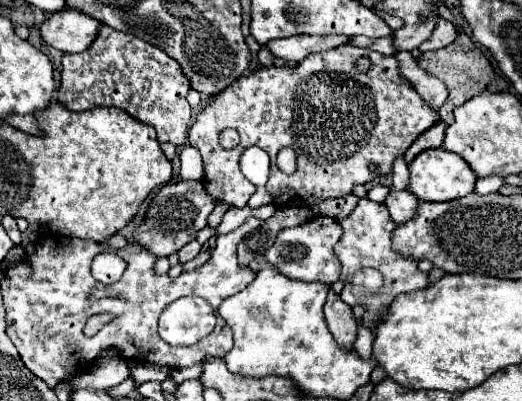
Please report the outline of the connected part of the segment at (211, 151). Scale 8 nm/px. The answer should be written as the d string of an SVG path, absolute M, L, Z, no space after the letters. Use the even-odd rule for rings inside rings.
M339 46L327 52L311 54L297 66L271 66L261 68L255 74L245 74L221 94L213 98L213 102L197 114L195 124L189 128L189 144L197 148L203 156L205 170L205 190L215 202L223 202L233 208L243 208L247 200L255 194L255 186L245 180L239 170L239 156L243 148L255 144L263 148L271 156L271 176L267 182L267 192L273 196L275 208L289 206L315 206L329 198L343 198L351 194L357 184L367 184L373 174L369 174L369 164L375 162L381 174L391 170L391 164L397 156L401 156L411 142L431 128L439 120L439 114L431 110L423 98L411 90L409 82L401 78L397 70L397 60L393 56L377 54L369 48L353 48ZM359 56L367 56L371 60L371 70L361 74L355 70L355 60ZM225 128L235 128L241 136L241 144L233 150L223 150L219 146L219 132ZM281 148L293 148L297 154L297 170L287 176L275 164L277 152Z

